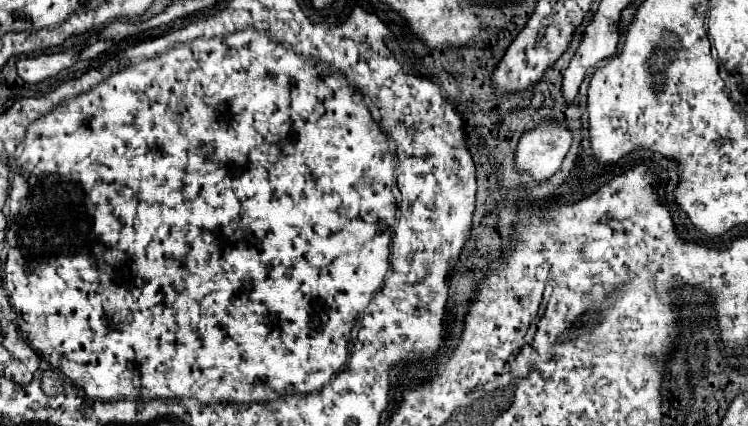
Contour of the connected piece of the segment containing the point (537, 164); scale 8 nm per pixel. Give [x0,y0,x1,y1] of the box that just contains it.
[515,119,569,185]

